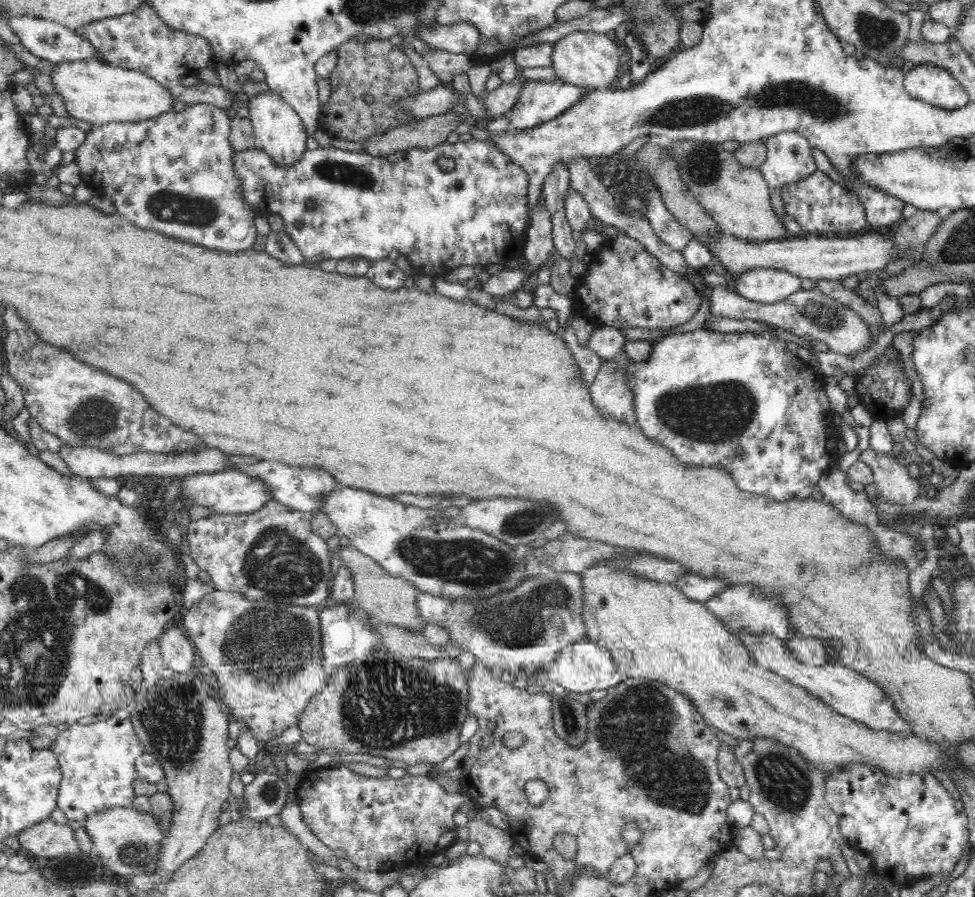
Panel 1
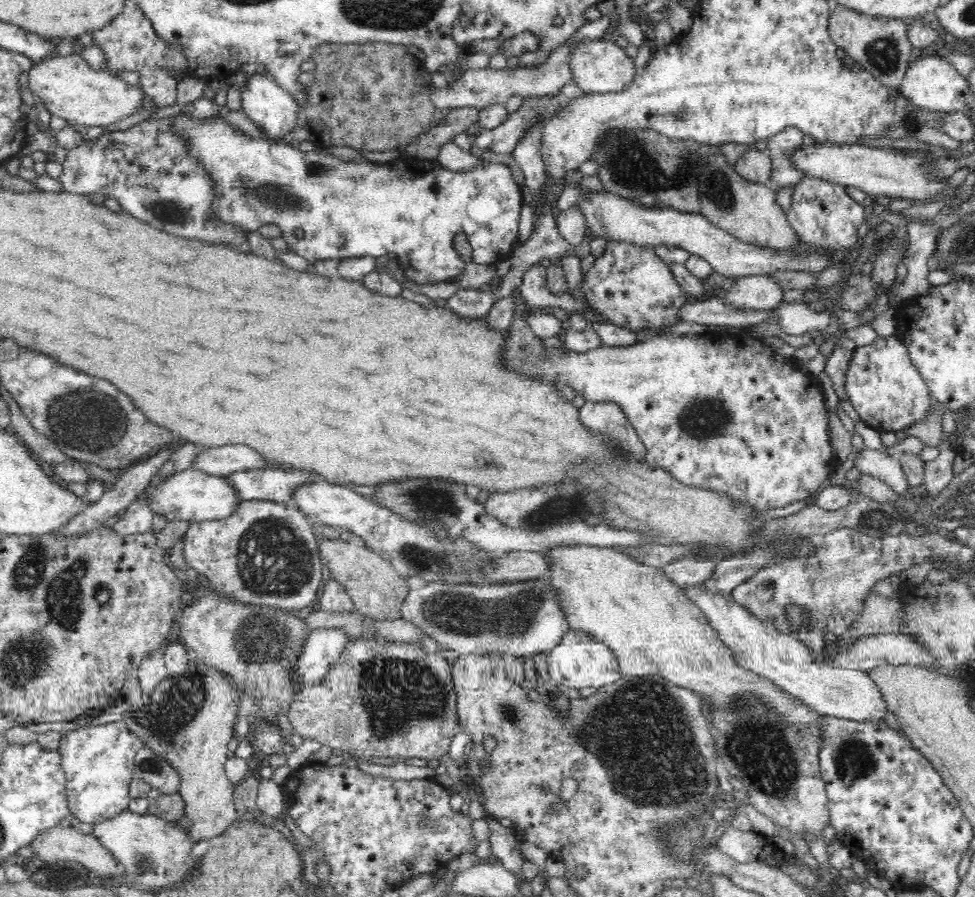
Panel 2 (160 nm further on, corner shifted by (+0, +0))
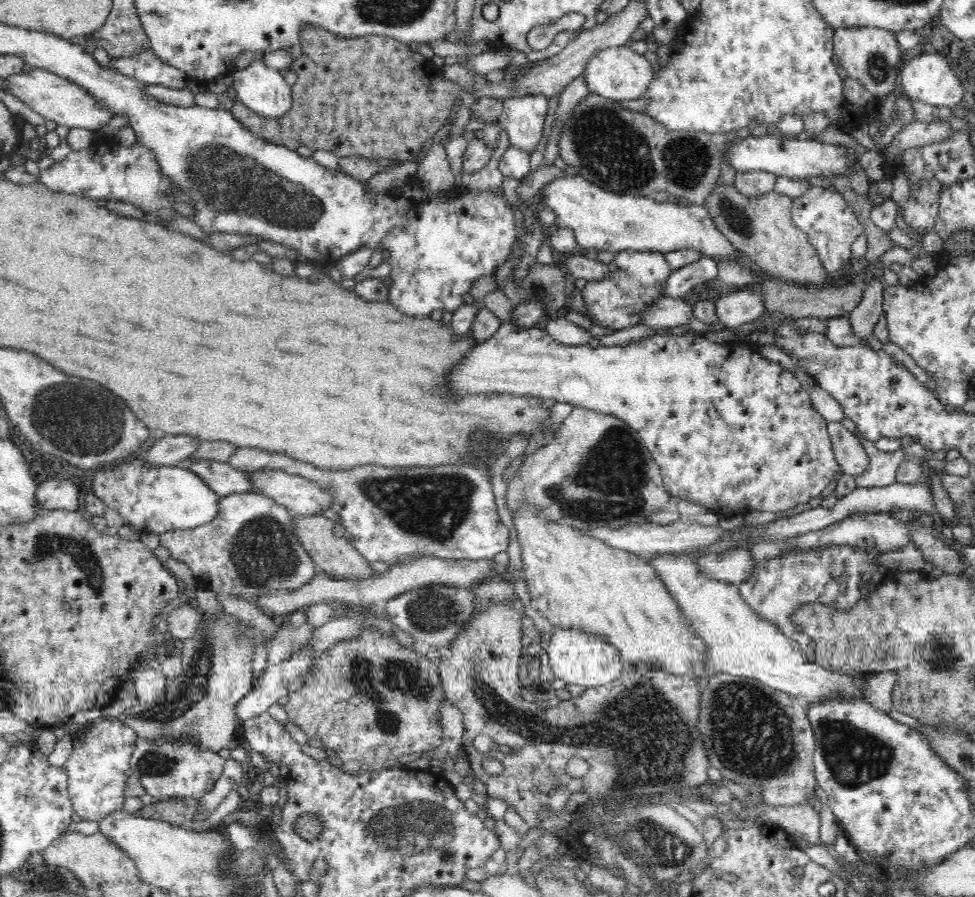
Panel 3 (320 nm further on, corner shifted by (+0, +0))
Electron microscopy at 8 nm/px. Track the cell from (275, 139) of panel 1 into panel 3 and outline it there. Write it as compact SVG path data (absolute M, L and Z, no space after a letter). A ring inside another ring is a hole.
M261 57L256 58L247 68L235 69L230 73L233 87L242 101L254 114L270 121L285 118L292 110L291 86L284 80L284 72L268 68Z

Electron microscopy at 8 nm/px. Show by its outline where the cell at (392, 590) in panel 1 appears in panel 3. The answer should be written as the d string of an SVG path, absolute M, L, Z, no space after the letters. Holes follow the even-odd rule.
M323 516L294 517L294 523L296 531L299 532L300 542L303 543L304 549L308 551L320 571L329 574L334 580L347 580L348 582L362 582L362 580L374 577L374 568L370 566L370 561L343 537L336 538L333 535L334 521Z

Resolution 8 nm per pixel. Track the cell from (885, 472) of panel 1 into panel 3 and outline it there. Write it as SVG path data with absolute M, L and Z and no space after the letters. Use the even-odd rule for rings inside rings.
M842 421L828 422L828 432L834 454L841 470L846 475L862 475L870 465L870 457L853 432L842 425Z

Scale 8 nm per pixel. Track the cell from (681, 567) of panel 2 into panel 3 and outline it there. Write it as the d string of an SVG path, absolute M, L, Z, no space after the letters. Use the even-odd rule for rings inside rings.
M747 549L706 554L698 558L696 563L698 574L704 574L710 580L718 580L720 583L738 584L754 570Z

